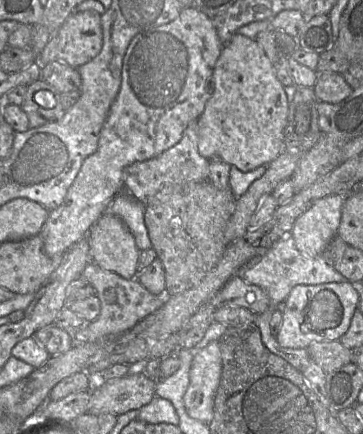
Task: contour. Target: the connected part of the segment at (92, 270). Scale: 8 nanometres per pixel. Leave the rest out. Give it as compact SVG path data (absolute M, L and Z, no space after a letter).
M93 261L87 264L81 277L94 287L95 296L100 300L101 310L94 321L70 333L74 343L114 338L133 328L138 322L160 309L164 304L165 296L152 294L136 278L125 279L114 272L103 269Z

